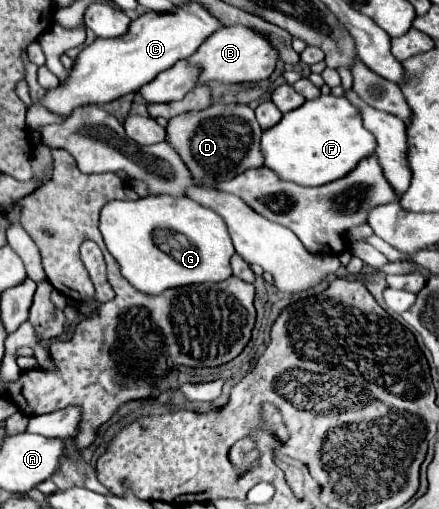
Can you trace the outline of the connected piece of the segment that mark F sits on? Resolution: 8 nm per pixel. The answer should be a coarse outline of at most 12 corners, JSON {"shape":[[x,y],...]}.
{"shape":[[320,95],[262,133],[264,167],[322,185],[374,153],[344,97]]}

